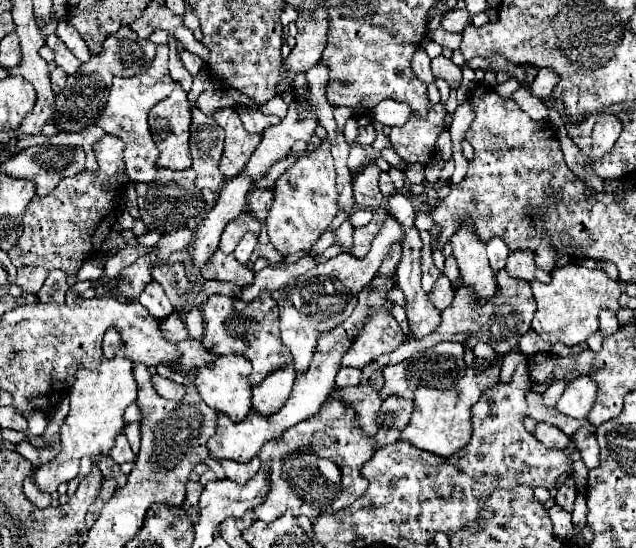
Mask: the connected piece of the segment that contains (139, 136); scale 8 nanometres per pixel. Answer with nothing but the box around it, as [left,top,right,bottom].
[97,46,175,182]

